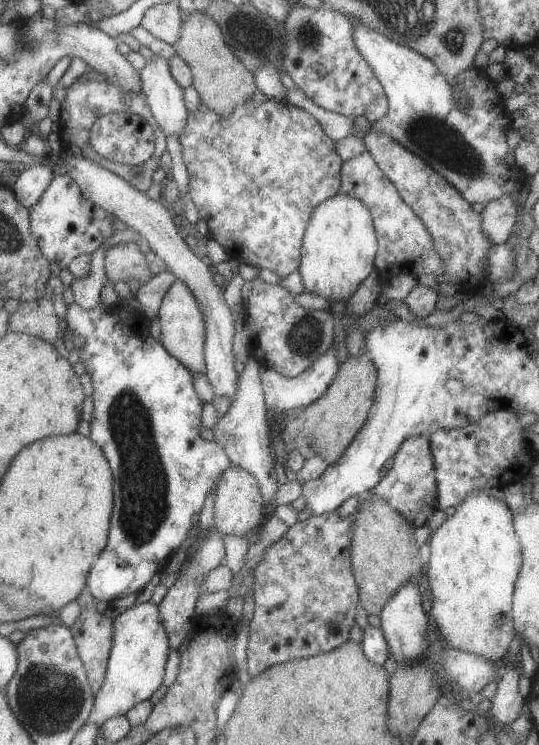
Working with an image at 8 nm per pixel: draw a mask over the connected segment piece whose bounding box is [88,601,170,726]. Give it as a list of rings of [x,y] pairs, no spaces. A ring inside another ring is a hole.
[[[151,601],[124,610],[113,620],[113,640],[105,682],[96,695],[88,722],[98,726],[114,716],[126,715],[132,706],[149,700],[163,685],[170,650],[170,640],[164,630],[160,608]]]

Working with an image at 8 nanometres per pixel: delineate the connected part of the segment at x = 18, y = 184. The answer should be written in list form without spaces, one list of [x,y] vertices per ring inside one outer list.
[[[52,164],[26,166],[26,170],[18,176],[13,184],[17,202],[29,210],[46,192],[56,172],[56,168]]]

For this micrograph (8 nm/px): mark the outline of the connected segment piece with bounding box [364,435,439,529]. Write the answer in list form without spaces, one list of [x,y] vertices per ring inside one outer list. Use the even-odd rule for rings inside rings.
[[[410,436],[394,456],[394,464],[380,484],[374,486],[364,497],[378,496],[386,500],[394,510],[398,510],[404,519],[414,529],[428,523],[432,515],[438,510],[437,482],[435,476],[434,458],[428,436]]]

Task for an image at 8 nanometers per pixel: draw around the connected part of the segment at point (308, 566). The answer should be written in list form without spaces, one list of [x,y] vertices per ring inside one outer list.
[[[337,510],[298,521],[272,546],[254,568],[254,618],[248,638],[248,674],[255,679],[268,668],[331,652],[351,640],[351,629],[359,609],[359,590],[350,562],[350,534],[354,515],[342,518]]]

